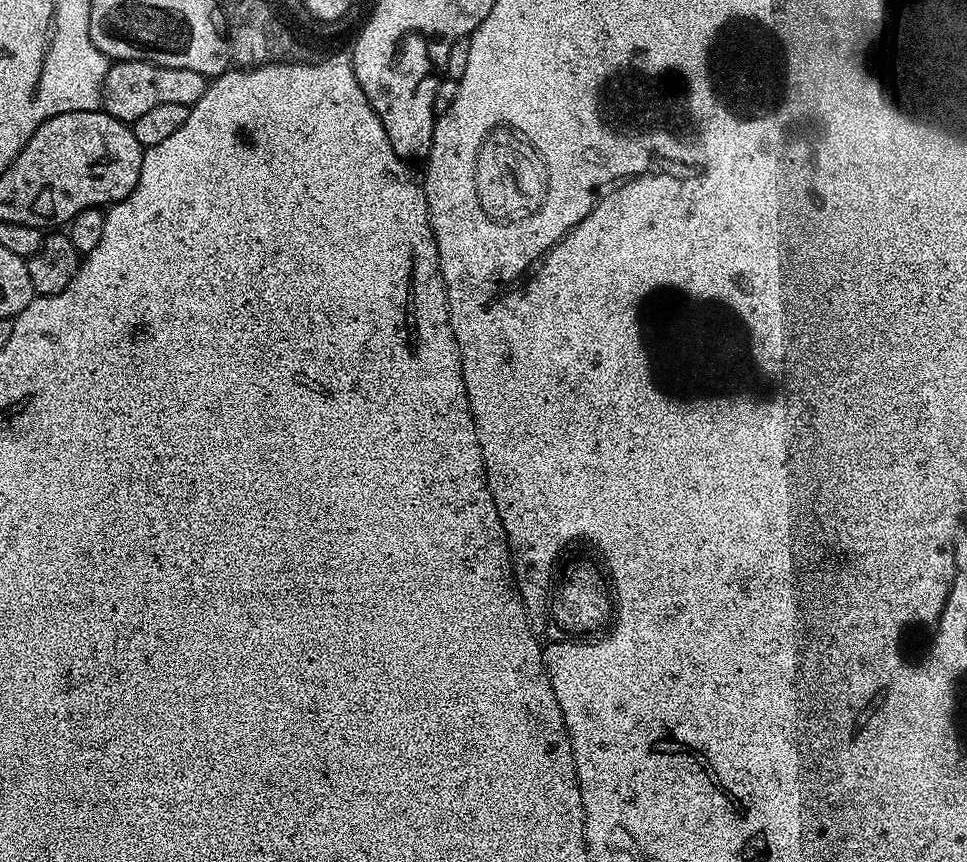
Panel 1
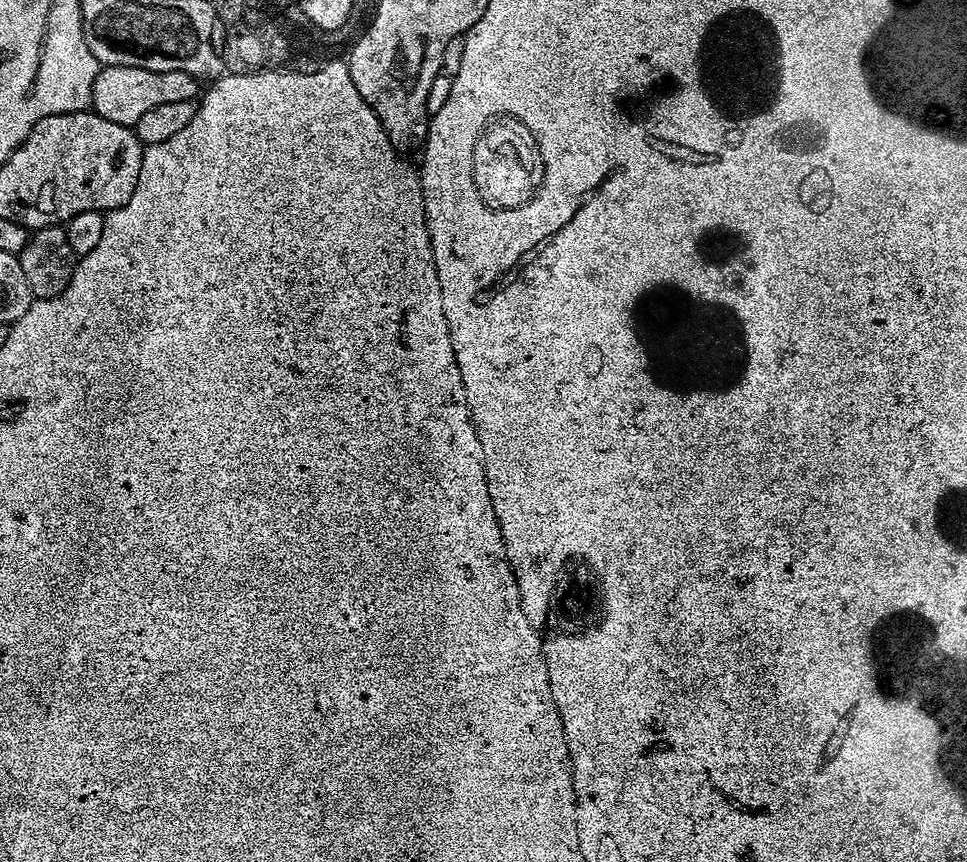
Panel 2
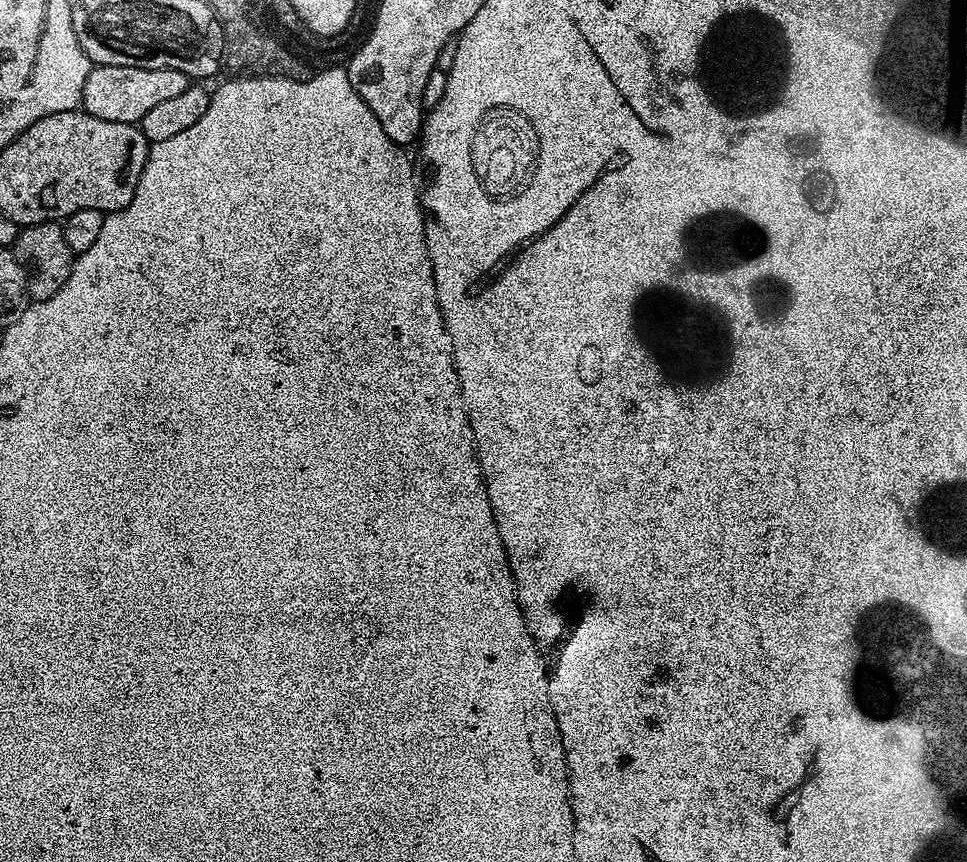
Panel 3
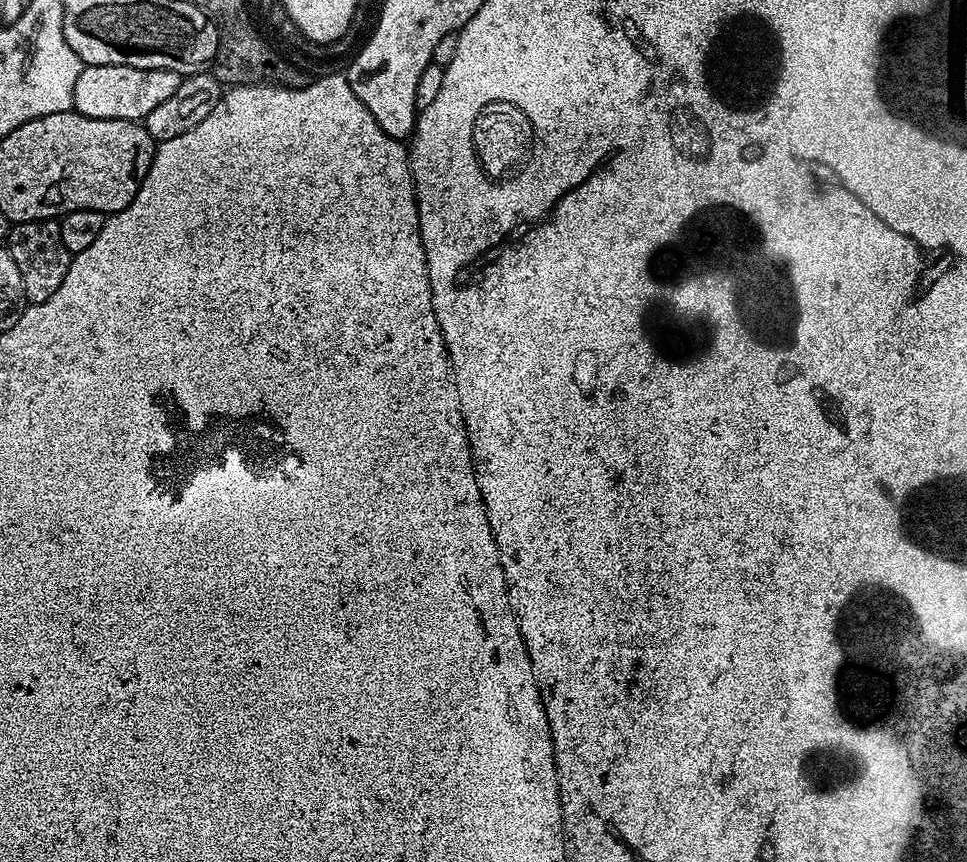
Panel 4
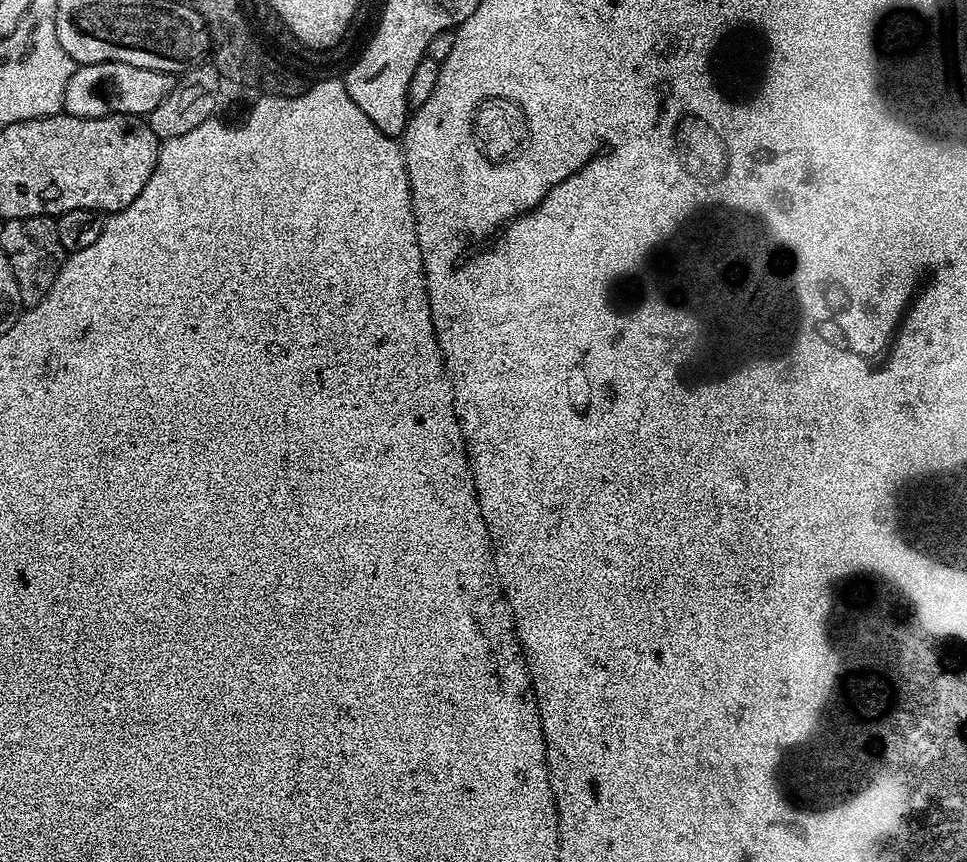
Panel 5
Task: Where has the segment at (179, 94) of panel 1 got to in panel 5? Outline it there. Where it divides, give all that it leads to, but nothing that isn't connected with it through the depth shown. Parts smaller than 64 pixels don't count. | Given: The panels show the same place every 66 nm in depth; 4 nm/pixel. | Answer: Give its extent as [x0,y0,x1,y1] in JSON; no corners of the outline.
[62,62,173,118]

